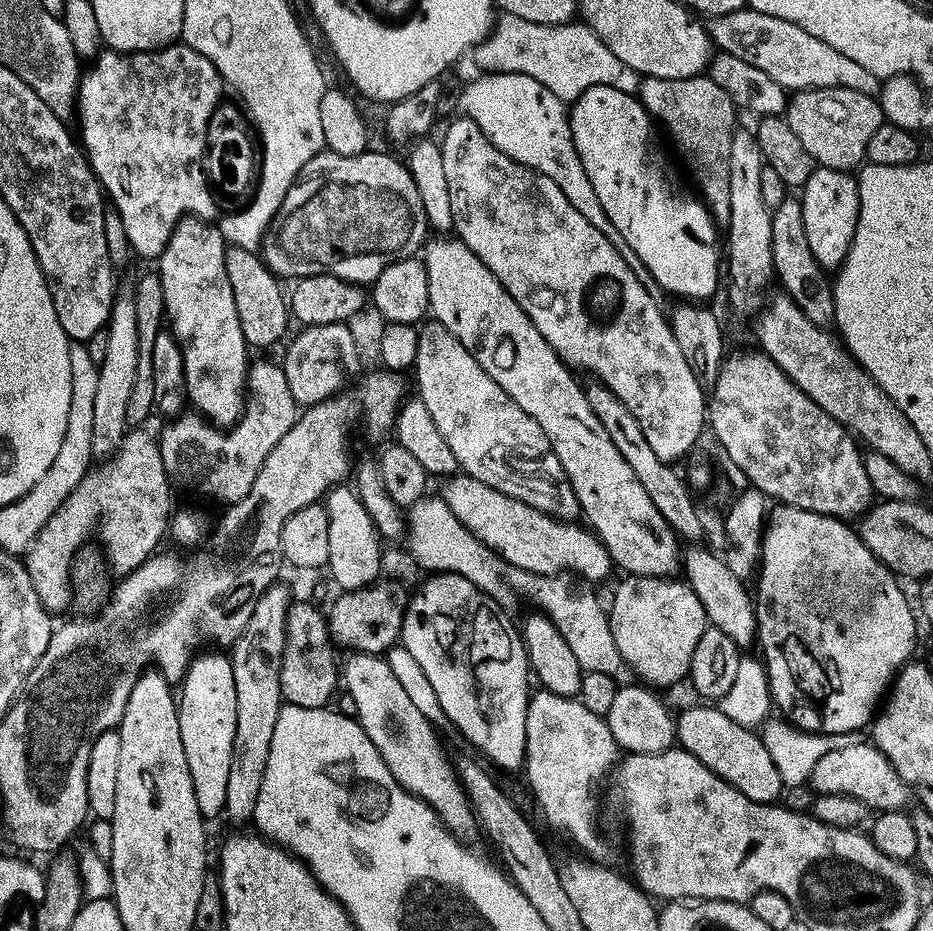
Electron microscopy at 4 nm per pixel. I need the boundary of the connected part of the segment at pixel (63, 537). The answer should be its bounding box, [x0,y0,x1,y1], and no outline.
[22,430,174,614]

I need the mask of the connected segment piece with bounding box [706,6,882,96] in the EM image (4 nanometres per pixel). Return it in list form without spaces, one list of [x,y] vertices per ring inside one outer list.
[[[750,7],[739,8],[730,14],[711,17],[707,21],[708,37],[719,51],[734,54],[742,62],[750,62],[757,70],[766,70],[778,86],[785,90],[805,88],[849,88],[867,96],[876,96],[882,87],[881,77],[870,74],[859,62],[846,58],[834,46],[826,46],[822,38],[806,34],[802,26],[786,22],[774,14],[762,14]]]

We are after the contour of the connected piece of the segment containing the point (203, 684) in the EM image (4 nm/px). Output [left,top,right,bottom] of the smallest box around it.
[178,651,237,818]

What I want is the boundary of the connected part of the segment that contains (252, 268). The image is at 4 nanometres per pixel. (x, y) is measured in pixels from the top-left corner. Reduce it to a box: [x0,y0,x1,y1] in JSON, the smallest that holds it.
[224,247,290,349]

